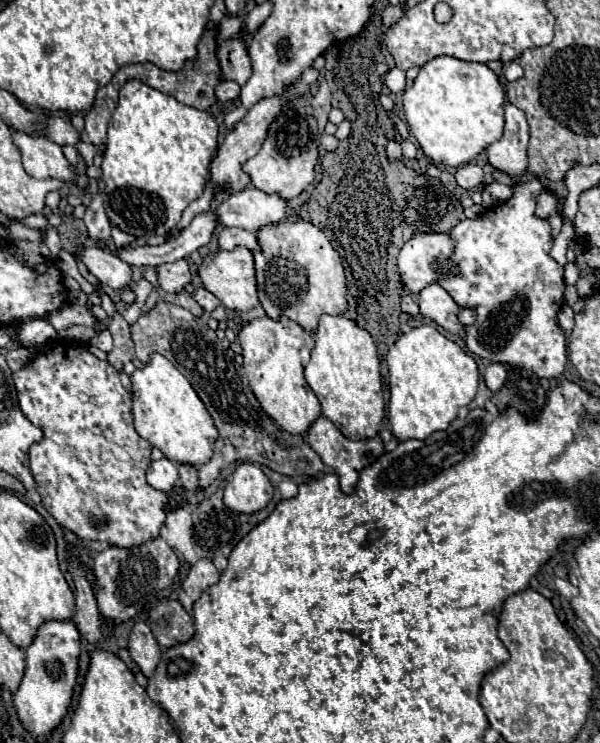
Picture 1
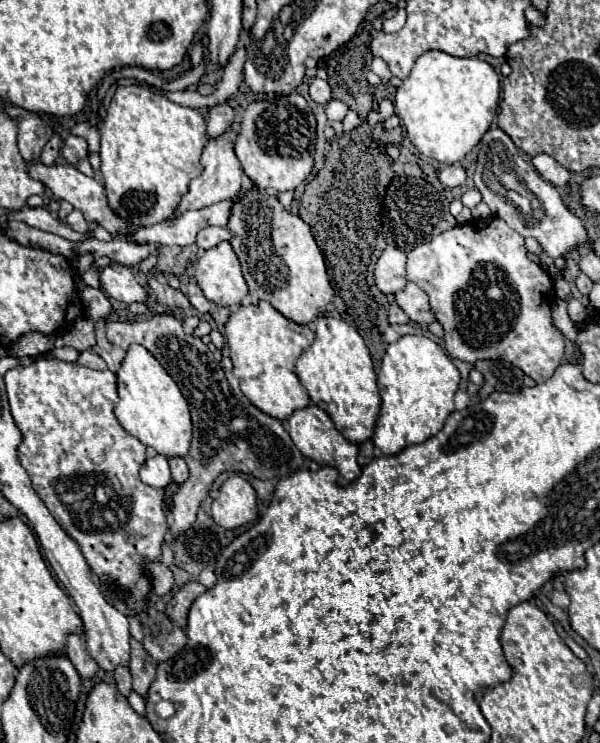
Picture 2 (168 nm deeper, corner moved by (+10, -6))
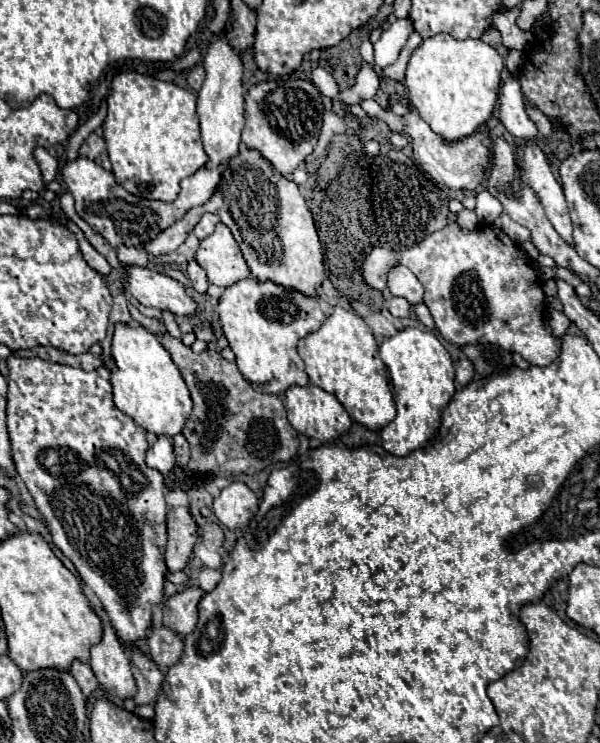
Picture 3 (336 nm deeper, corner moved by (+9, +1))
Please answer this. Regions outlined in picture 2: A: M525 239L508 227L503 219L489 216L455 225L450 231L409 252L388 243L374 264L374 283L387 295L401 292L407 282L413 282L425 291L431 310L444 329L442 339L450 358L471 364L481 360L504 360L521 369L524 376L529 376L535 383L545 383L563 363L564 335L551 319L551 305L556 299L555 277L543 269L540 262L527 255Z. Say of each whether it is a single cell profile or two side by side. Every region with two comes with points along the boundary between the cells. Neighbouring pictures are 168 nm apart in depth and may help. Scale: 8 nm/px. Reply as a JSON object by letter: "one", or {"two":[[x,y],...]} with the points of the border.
{"A":{"two":[[406,252],[405,275],[408,281]]}}

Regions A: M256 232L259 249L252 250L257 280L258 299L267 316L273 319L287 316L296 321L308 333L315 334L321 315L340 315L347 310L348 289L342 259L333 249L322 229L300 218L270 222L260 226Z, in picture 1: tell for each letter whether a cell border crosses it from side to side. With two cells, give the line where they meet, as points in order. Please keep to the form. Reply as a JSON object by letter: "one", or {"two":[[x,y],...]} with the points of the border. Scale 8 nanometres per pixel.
{"A":"one"}

